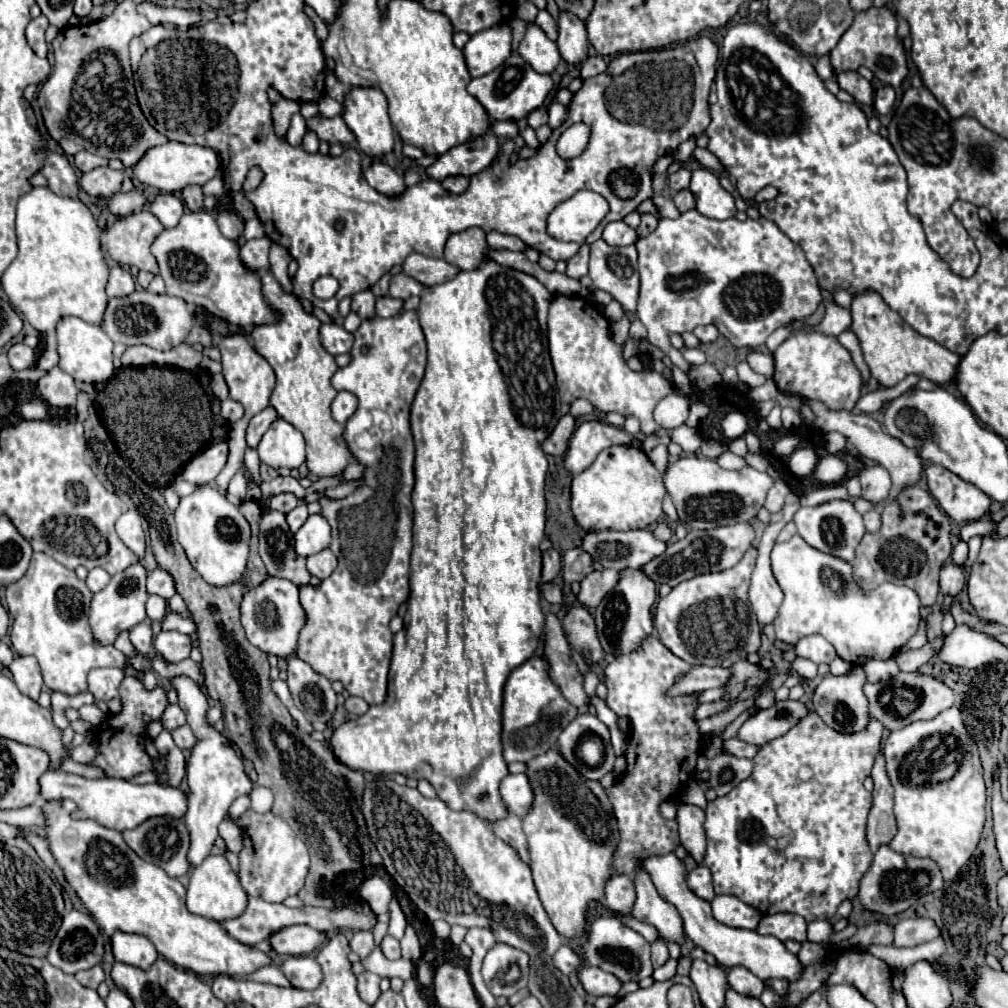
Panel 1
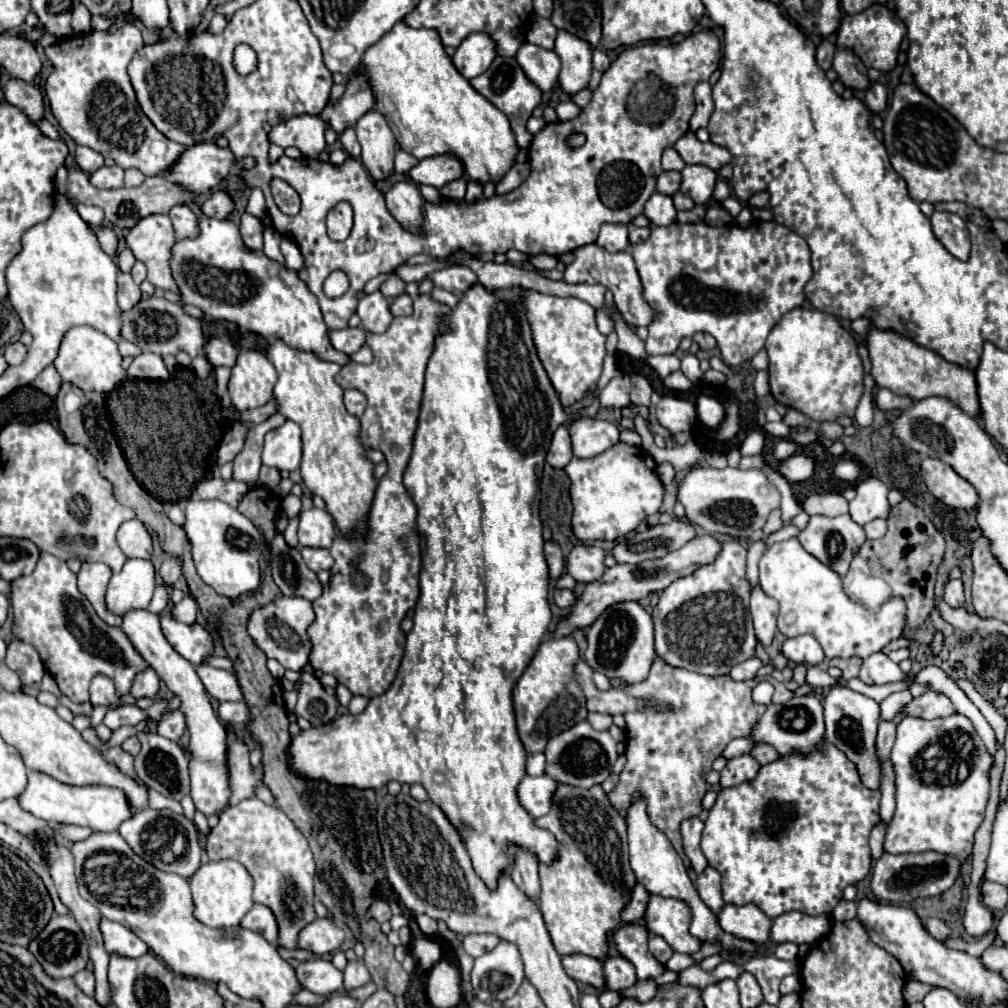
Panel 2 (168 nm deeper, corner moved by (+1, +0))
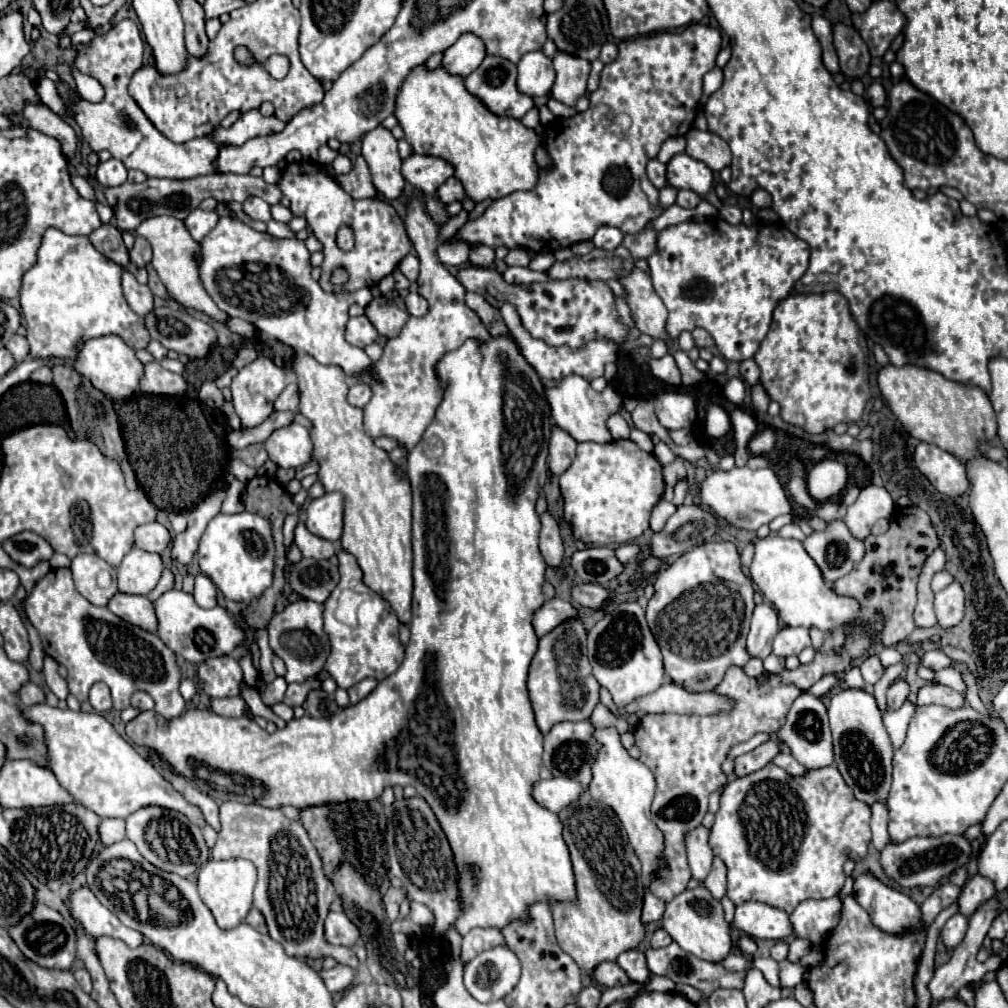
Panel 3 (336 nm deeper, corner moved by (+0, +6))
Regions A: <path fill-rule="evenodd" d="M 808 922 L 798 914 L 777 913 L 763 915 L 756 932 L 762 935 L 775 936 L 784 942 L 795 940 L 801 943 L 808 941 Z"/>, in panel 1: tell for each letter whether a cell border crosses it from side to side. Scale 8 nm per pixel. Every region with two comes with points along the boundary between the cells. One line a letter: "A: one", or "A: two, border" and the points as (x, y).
A: one

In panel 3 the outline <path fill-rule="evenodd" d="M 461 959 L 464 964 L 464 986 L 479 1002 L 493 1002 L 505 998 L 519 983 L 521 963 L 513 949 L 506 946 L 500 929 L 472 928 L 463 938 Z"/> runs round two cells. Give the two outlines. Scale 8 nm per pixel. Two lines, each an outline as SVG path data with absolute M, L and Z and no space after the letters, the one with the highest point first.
M472 928L463 938L461 947L461 959L463 964L469 962L475 956L485 952L485 950L495 946L506 945L506 942L501 935L500 929L493 928Z
M495 946L464 964L464 986L479 1002L505 998L519 983L521 963L513 949Z

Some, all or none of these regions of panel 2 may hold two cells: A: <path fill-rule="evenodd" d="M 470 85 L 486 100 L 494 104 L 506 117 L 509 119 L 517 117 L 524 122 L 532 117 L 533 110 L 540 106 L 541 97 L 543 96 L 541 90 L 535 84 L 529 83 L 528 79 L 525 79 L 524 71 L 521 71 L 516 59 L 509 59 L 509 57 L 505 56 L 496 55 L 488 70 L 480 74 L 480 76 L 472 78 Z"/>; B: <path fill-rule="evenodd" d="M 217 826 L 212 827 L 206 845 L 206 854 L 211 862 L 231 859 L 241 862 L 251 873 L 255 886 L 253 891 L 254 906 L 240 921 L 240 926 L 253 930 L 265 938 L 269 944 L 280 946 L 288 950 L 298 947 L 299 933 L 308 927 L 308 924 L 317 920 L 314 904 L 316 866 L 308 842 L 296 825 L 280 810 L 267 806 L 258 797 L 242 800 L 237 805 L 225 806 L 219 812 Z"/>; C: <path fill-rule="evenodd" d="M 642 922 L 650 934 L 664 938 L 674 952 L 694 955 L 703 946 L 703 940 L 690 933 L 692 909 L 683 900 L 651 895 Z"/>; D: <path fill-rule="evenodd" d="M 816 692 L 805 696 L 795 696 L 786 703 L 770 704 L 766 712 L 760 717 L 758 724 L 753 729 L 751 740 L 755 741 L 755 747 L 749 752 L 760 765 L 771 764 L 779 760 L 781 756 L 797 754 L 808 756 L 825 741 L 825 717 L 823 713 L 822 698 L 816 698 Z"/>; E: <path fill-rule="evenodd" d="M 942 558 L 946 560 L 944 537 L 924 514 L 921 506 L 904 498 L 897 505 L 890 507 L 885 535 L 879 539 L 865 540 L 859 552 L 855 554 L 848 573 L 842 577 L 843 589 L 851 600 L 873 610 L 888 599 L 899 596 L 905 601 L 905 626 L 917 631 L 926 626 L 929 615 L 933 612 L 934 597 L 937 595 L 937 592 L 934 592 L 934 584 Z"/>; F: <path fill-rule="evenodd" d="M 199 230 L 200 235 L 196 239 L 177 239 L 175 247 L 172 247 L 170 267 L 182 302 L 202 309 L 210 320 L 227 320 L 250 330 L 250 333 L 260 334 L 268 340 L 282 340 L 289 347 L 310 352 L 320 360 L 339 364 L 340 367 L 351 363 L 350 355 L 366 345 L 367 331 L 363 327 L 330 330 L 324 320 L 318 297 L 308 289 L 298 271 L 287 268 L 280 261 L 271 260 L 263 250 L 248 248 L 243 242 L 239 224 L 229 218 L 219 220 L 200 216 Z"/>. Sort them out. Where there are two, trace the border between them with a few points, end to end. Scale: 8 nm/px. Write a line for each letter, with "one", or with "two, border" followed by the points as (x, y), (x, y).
A: one
B: two, border (254, 903), (261, 903), (273, 915), (276, 925), (276, 943)
C: one
D: two, border (756, 743), (769, 743), (781, 755)
E: one
F: two, border (330, 330), (328, 332), (329, 341), (337, 349), (349, 355)

